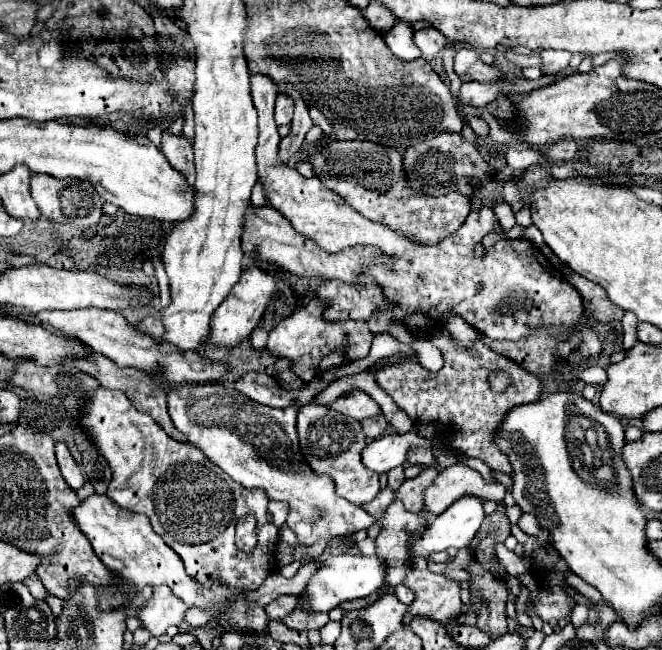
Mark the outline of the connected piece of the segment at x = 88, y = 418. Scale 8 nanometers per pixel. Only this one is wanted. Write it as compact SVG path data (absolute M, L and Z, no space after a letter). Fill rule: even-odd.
M99 388L97 392L93 392L81 416L81 428L93 438L101 456L111 466L113 480L107 488L107 496L125 510L149 516L153 530L181 556L185 570L197 584L211 588L211 584L219 582L221 586L229 588L257 590L265 582L265 578L275 570L275 548L279 542L279 528L267 522L265 518L269 498L261 488L243 488L241 484L231 480L231 476L227 476L227 472L223 472L217 464L207 460L207 456L203 456L201 450L197 450L191 444L183 444L169 438L163 432L163 428L159 428L159 424L151 420L149 414L135 410L135 406L119 390ZM245 514L253 514L257 518L259 544L257 552L251 554L239 552L233 540L235 522Z

